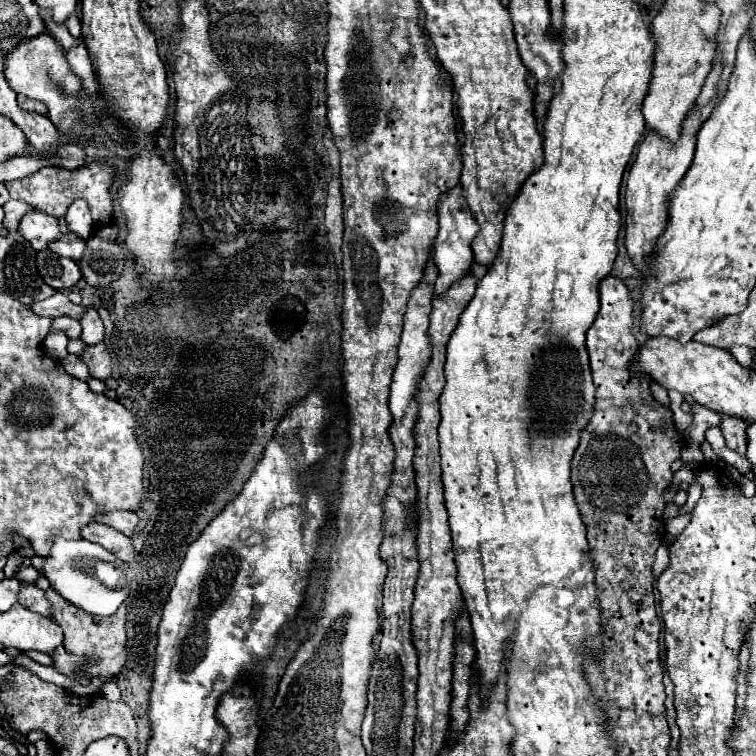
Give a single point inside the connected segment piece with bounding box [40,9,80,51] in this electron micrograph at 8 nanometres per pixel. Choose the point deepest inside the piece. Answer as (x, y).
(61, 34)

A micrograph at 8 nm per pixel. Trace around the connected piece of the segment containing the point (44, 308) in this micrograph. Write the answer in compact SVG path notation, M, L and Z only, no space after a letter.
M56 293L44 301L36 301L30 305L32 311L36 311L36 315L44 315L44 317L72 317L72 319L82 319L84 315L84 305L74 305L64 293Z

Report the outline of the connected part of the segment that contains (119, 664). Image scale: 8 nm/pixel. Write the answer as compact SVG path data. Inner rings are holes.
M52 587L46 591L46 597L50 599L52 609L54 609L52 619L64 629L64 641L52 653L54 667L58 671L62 671L64 675L74 677L74 679L98 677L100 681L106 681L108 677L118 675L120 669L124 667L126 659L128 659L128 651L126 651L126 643L128 643L126 609L120 609L112 617L98 617L98 615L88 615L86 611L72 607L64 599L60 599L60 595L56 595L56 591L52 591Z

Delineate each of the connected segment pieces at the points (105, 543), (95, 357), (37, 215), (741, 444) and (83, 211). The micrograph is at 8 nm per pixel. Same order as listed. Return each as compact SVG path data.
M92 523L92 525L82 527L80 533L82 533L84 539L102 545L104 549L114 553L124 563L130 563L134 559L134 545L132 545L130 537L126 537L124 533L120 533L120 531L116 531L116 529L108 527L108 525Z
M98 343L94 347L86 347L84 353L80 355L80 359L88 365L90 369L90 375L100 379L100 381L106 381L112 377L112 357L106 349L104 343Z
M42 211L26 213L24 219L20 221L18 231L24 239L30 241L30 245L36 251L48 249L48 243L60 239L60 235L62 235L62 231L58 227L58 219L48 213L42 213Z
M722 415L720 427L722 427L724 439L726 439L726 447L736 453L746 453L746 427L748 427L748 423L744 423L744 419Z
M74 199L74 203L68 207L66 223L72 233L76 233L82 239L88 239L92 233L92 217L88 211L88 203L84 199Z

